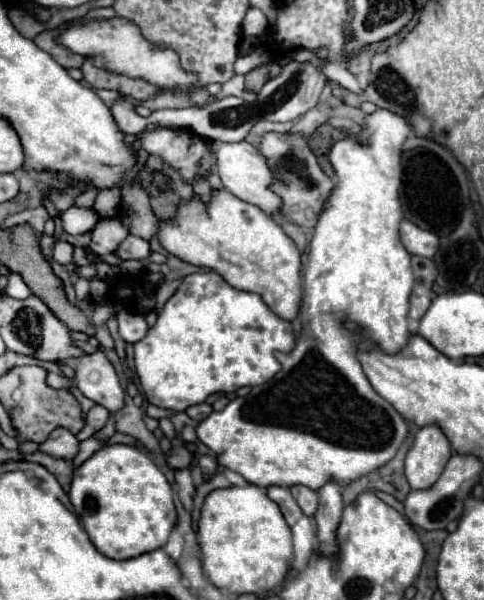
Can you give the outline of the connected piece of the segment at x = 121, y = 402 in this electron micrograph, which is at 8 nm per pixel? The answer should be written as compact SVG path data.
M101 350L71 358L69 366L75 370L75 386L95 404L105 406L109 412L119 412L125 406L125 392L115 368Z

